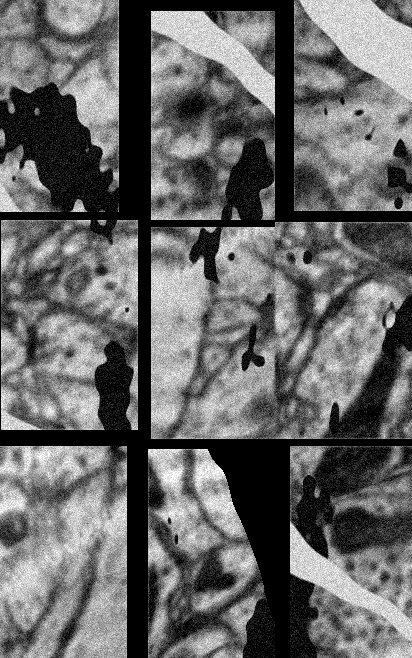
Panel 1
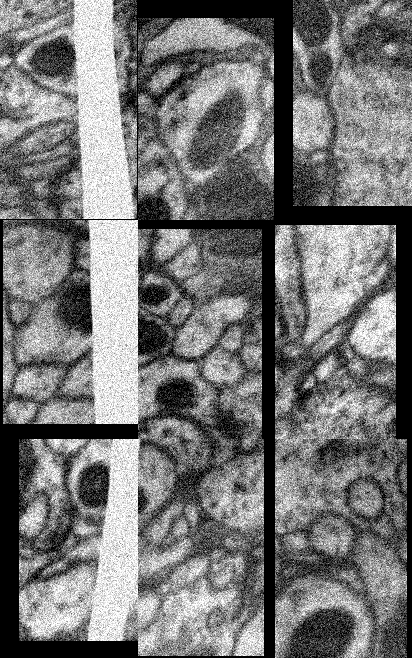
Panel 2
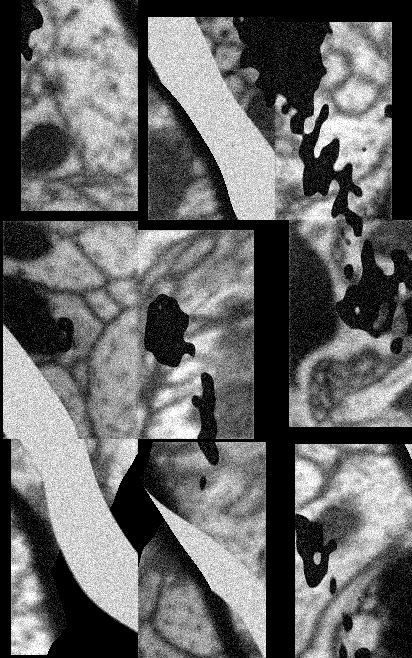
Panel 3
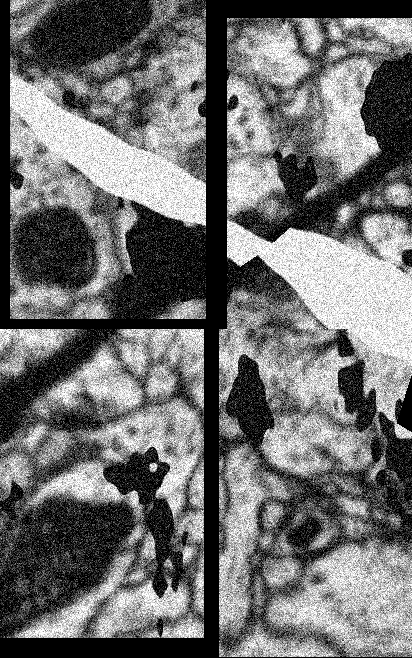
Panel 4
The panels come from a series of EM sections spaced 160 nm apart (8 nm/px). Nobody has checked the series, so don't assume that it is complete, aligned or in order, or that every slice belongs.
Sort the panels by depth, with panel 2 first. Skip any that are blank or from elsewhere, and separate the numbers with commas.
2, 3, 4, 1

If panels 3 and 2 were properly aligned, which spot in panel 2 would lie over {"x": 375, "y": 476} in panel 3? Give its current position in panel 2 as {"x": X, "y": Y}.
{"x": 350, "y": 289}

